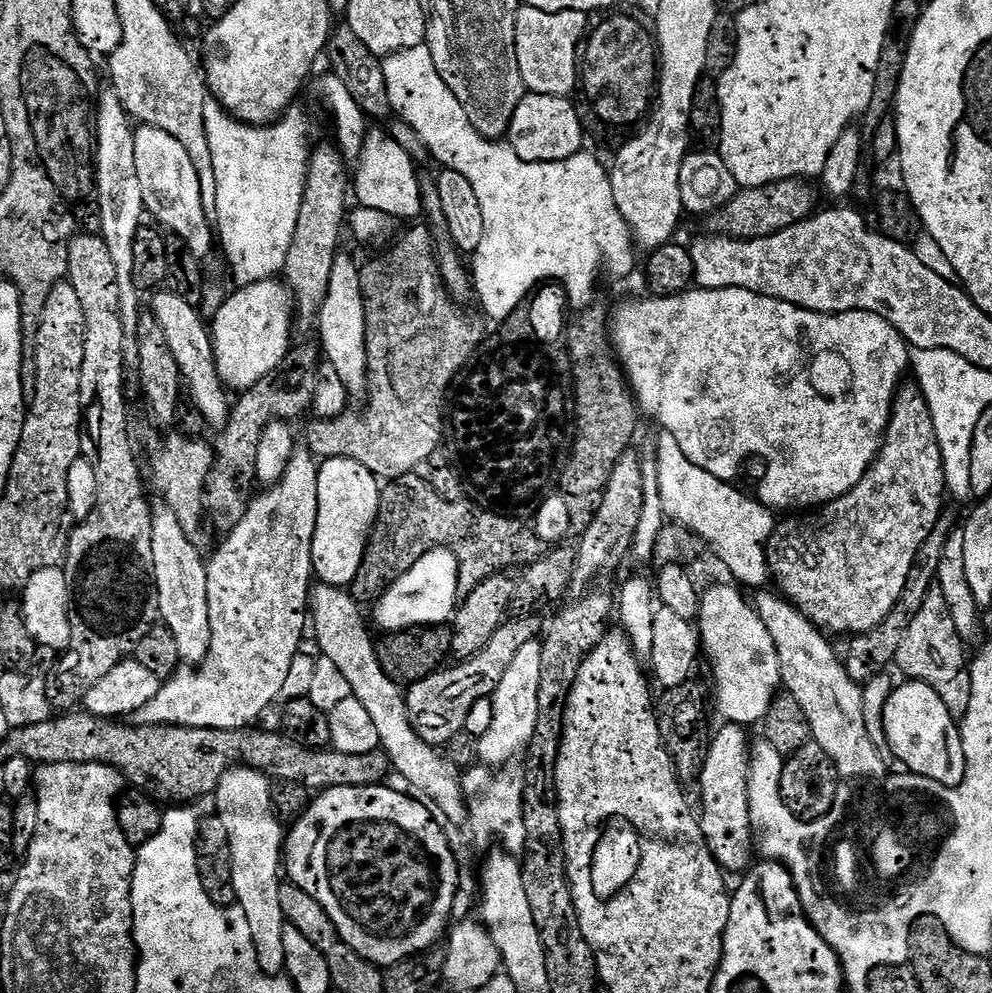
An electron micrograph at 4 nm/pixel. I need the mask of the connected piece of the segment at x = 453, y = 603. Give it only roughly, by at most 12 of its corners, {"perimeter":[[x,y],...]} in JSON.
{"perimeter":[[428,551],[375,603],[388,634],[447,625],[461,561]]}

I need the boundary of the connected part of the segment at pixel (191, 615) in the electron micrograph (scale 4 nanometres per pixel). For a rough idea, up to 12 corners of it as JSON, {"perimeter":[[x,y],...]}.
{"perimeter":[[163,502],[152,541],[161,621],[202,664],[212,627],[205,557]]}

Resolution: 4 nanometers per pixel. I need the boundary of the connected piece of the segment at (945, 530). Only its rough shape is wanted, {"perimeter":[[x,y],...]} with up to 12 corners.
{"perimeter":[[948,518],[936,523],[894,610],[851,637],[845,668],[856,683],[879,675],[904,647],[937,583]]}

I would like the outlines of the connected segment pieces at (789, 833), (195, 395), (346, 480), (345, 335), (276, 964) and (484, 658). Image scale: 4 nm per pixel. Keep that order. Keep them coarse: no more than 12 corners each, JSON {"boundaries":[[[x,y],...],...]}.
{"boundaries":[[[750,748],[748,801],[761,857],[802,870],[814,835],[780,789],[785,753]],[[175,290],[155,293],[183,383],[212,424],[232,419],[201,309]],[[339,454],[321,465],[312,567],[356,581],[381,481]],[[336,253],[318,313],[325,354],[347,385],[368,368],[361,269]],[[237,766],[215,811],[260,968],[285,971],[286,828],[273,781]],[[509,619],[469,661],[409,685],[424,741],[445,746],[495,695],[518,650],[541,635]]]}

